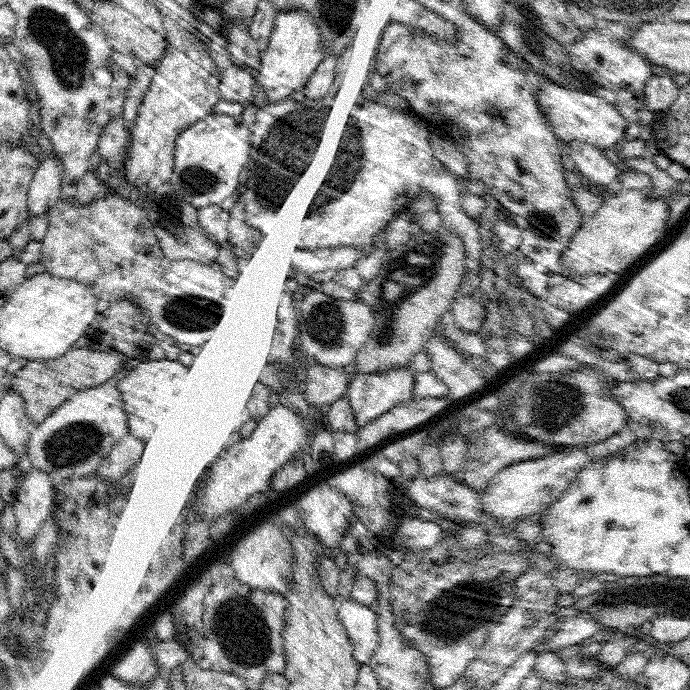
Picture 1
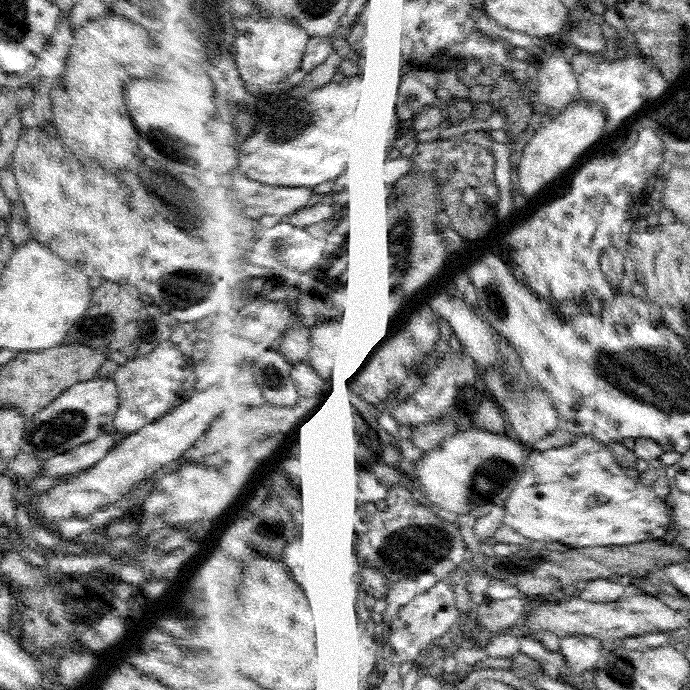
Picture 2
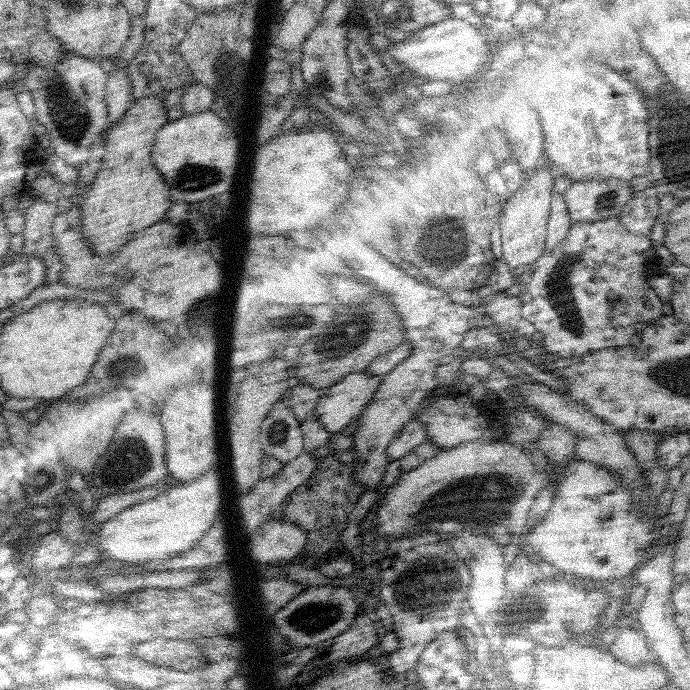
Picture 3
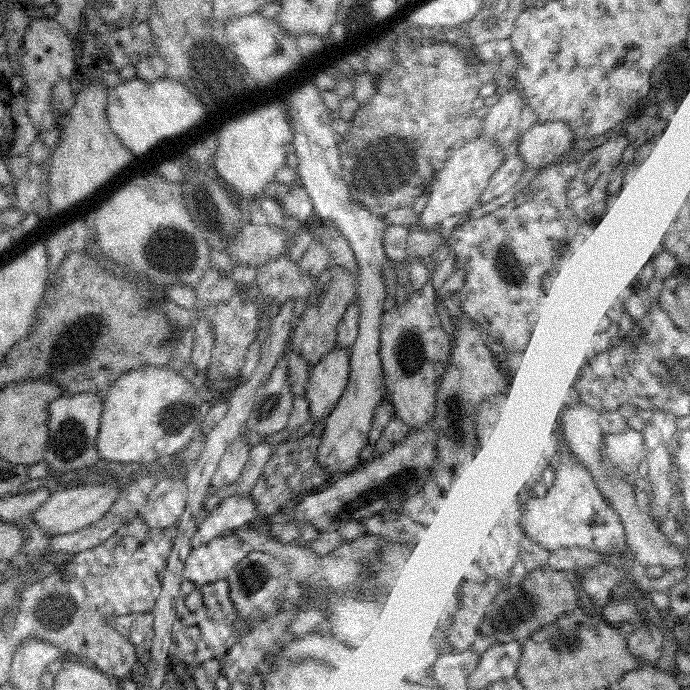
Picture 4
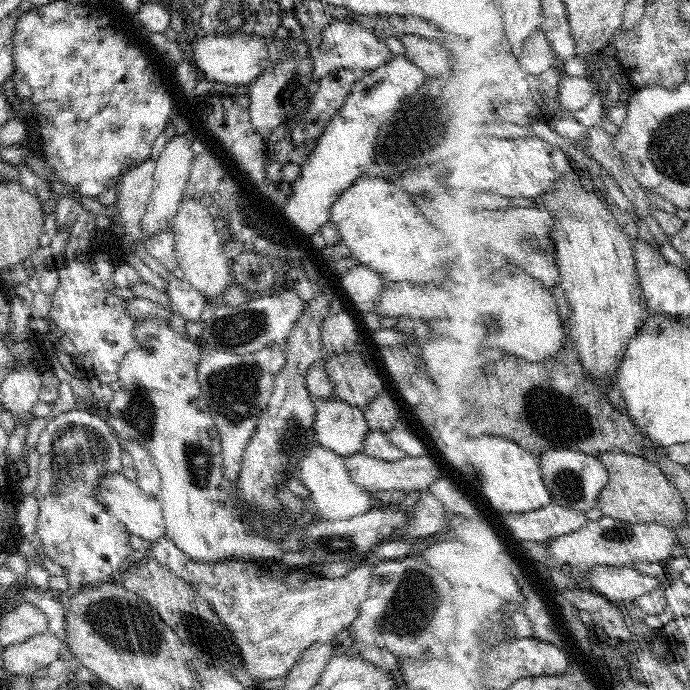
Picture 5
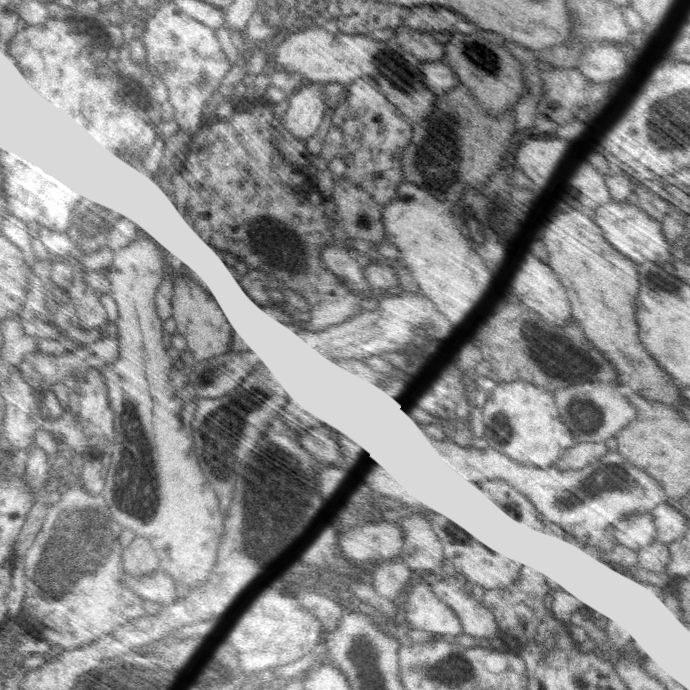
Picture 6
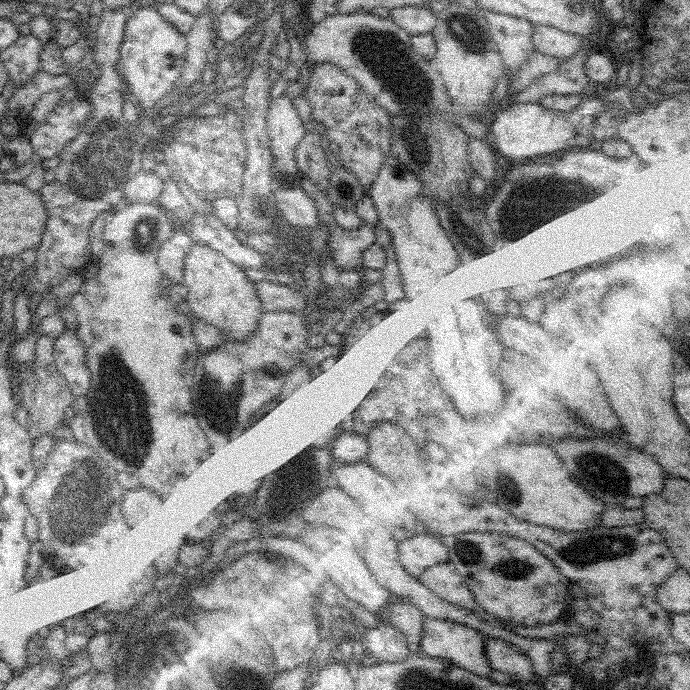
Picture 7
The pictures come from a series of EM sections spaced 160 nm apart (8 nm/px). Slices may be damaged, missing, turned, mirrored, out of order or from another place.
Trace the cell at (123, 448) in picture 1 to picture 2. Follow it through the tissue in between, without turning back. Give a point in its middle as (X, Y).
(84, 456)

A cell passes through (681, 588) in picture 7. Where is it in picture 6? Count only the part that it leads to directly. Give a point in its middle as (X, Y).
(634, 531)

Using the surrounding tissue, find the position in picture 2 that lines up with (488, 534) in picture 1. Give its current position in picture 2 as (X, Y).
(455, 491)

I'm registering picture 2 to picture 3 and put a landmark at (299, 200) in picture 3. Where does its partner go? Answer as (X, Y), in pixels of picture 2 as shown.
(317, 166)

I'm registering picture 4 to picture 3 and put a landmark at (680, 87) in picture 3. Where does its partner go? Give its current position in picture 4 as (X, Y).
(666, 15)

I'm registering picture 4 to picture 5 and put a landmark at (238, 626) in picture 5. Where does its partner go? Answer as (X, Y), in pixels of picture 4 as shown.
(461, 615)

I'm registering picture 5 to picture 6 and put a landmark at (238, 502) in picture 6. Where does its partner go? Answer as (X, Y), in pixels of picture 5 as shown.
(246, 458)

